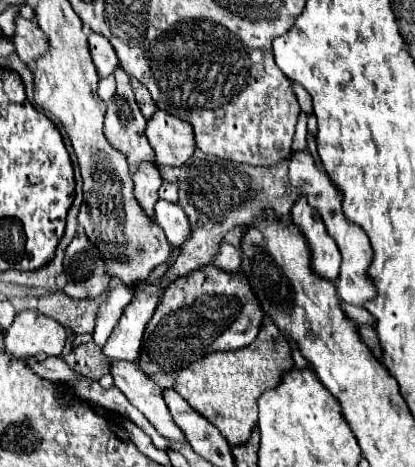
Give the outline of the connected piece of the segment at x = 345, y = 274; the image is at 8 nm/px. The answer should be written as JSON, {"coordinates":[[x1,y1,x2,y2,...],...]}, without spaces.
{"coordinates":[[297,152,291,160,289,160,289,180,291,186,299,190,301,196,307,198,307,202,321,214,327,234,337,242,339,252,341,252,341,272,339,272,339,280,337,280,337,292,339,298,343,298,349,304,361,306,363,302,375,298,375,286,373,282,367,278,367,266,371,264,373,258,373,250,369,246,369,238,367,234,361,230,361,226,349,222,343,214,341,208,341,192,339,188,333,184,333,180,327,176,325,170,315,166,315,160,309,152]]}

